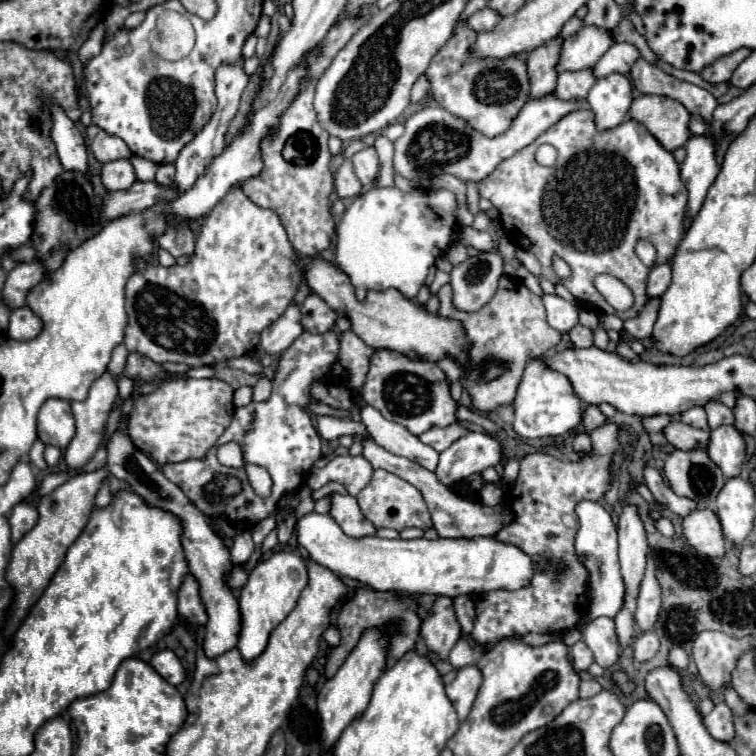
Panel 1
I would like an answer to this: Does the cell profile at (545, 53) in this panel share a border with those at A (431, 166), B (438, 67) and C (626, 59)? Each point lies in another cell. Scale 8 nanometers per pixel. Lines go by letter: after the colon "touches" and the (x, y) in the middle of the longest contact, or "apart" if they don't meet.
A: touches (542, 95)
B: touches (528, 79)
C: apart

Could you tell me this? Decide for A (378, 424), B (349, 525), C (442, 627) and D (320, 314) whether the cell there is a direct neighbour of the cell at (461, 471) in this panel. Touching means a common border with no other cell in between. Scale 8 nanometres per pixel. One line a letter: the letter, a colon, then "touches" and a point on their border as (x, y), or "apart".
A: touches (438, 462)
B: apart
C: apart
D: apart

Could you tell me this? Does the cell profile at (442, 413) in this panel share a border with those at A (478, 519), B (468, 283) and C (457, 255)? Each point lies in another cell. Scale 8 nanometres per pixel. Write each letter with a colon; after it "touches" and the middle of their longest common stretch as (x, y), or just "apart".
A: apart
B: apart
C: apart

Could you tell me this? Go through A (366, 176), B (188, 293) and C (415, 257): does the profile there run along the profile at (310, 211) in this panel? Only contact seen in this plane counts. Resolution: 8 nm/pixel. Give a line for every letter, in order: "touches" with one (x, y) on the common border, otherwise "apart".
A: apart
B: touches (274, 212)
C: touches (334, 232)

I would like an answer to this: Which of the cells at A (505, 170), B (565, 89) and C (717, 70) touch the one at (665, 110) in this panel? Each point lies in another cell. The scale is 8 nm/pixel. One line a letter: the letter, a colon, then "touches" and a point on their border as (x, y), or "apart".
A: touches (651, 133)
B: apart
C: apart

